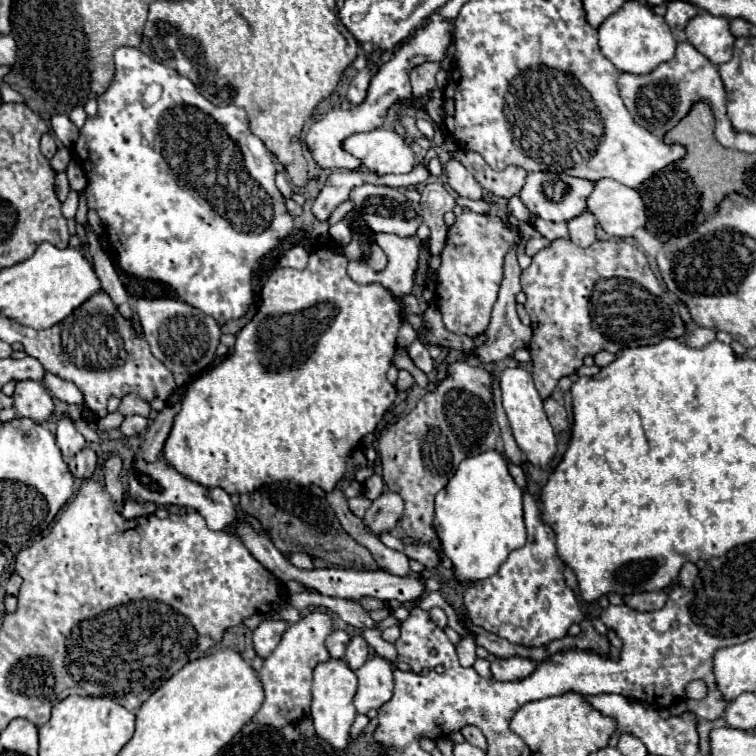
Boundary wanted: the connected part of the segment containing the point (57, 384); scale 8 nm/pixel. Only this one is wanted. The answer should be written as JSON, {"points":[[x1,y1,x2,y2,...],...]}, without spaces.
{"points":[[44,374,42,378,42,384,56,396,60,398,62,402,68,402,68,404,82,404,82,392,72,384,72,382,66,382,54,374]]}

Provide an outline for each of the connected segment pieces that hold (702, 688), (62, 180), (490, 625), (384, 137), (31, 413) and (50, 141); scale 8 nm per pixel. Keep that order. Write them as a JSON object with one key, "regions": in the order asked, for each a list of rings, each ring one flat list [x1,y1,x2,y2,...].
{"regions":[[[692,680,692,684,684,688,684,696,688,696,688,700,702,700,704,692,708,692,704,680]],[[60,172,60,174,56,176,56,194,58,194,58,200,60,200,60,202,64,202,64,200,66,200,66,196,68,196,68,192,70,192,70,186,68,186,66,174,64,174,64,172]],[[530,494,524,496,524,524,526,524,526,532,528,532,526,546,514,550,494,576,490,576,482,582,470,584,464,592,464,606,468,610,466,614,472,624,476,624,512,644,546,646,552,640,564,638,568,634,570,624,582,622,584,612,580,610,580,602,578,602,576,594,564,582,564,562,556,554,556,536,554,536,552,528,542,522,538,504,534,502,534,498]],[[376,128,372,132,356,132,344,140,344,150,378,176,404,174,416,166,414,152,394,130]],[[36,380,16,382,16,392,12,398,14,398,14,408,18,416,32,418,34,422,46,422,52,416,52,410,54,410,52,396]],[[44,134,42,136,42,140,40,140,40,150,42,150,42,154,46,156,46,158,52,158,54,154,56,154,56,140,54,140,54,136,52,134]]]}

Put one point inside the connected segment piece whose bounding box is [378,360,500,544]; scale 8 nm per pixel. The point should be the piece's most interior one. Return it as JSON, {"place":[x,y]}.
{"place":[460,411]}

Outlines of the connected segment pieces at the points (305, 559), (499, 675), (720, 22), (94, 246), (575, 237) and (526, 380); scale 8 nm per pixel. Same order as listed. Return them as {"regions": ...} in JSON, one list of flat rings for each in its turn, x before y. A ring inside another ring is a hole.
{"regions":[[[304,552,292,554,292,556,290,556,290,562,292,562,296,568,304,568,304,570,312,570,312,568,314,568,314,558,312,558,310,554,304,554]],[[512,656,512,658,496,658,492,660,492,674,494,680,500,682,510,682,510,680,522,680,528,678,536,668,536,662,530,658,520,658,520,656]],[[698,12,692,20,688,20,684,34,688,42,716,66,732,58,734,36,728,28,728,18]],[[86,228,86,236,88,236,88,254,92,258,92,266,94,266,94,272,102,284,102,288,110,294,110,298,116,302,116,306,120,308,120,312,126,316,126,318,132,318,132,304,130,304,130,296,126,292,126,288,122,286,116,270,114,270,114,264,110,262,110,258,102,252,100,244,98,244,98,238,96,234,92,232,92,228]],[[582,212,580,216,572,218,568,222,568,230,570,230,570,240,574,244,580,244,580,246,590,246,596,242,596,236,594,236,594,230,596,230,596,218,592,212]],[[520,366,506,368,500,374,500,390,502,390,502,404,504,404,504,410,506,410,506,416,508,416,508,422,510,422,510,428,512,428,518,448,526,454,526,458,534,466,546,468,548,462,552,460,552,456,556,454,556,436,554,436,554,430,544,414,542,398,538,394,538,390,534,388,530,372,526,372]]]}

